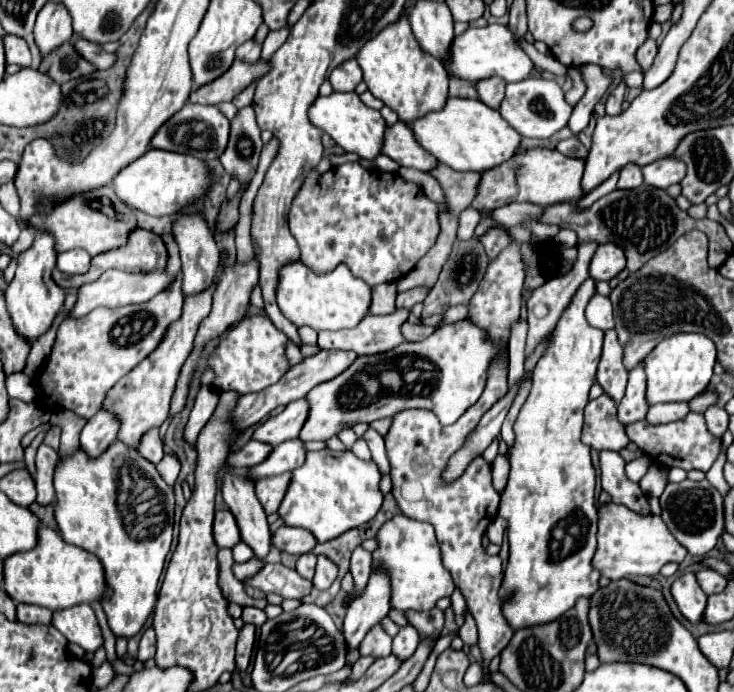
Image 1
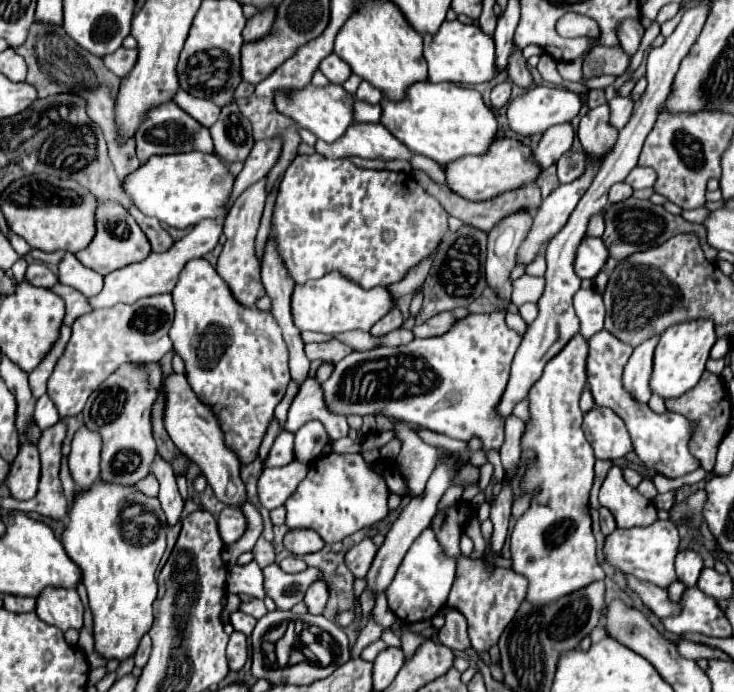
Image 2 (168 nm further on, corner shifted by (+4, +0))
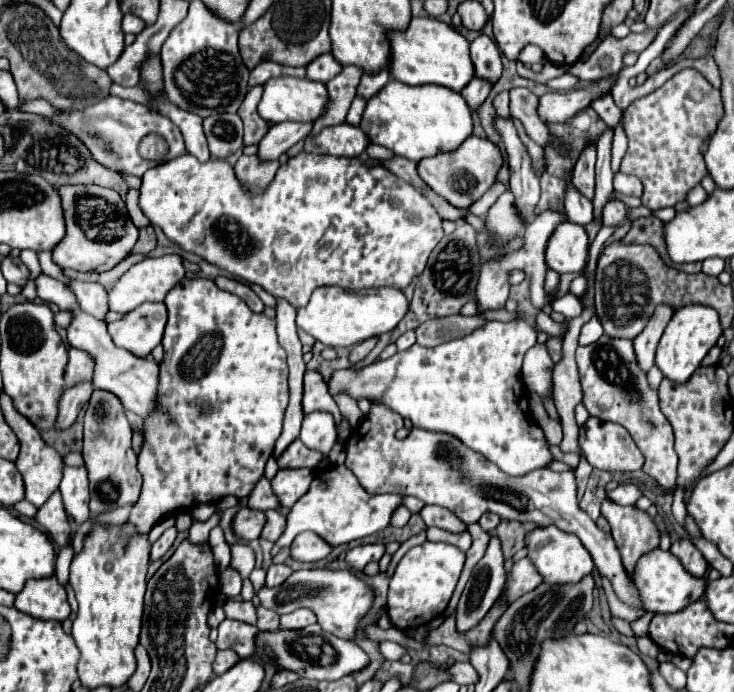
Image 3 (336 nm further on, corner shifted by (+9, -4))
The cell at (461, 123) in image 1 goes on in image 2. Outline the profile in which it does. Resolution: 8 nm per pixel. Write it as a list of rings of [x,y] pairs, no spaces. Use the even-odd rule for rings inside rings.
[[[420,82],[408,88],[404,102],[390,102],[382,98],[382,124],[402,142],[406,144],[414,154],[422,154],[432,158],[438,164],[454,162],[464,156],[480,156],[486,154],[492,142],[498,136],[498,120],[494,112],[484,104],[482,96],[474,88],[464,88],[456,84],[432,84],[432,82]]]

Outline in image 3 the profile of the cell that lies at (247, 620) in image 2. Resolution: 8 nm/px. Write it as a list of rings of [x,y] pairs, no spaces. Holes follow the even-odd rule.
[[[223,620],[219,624],[219,636],[215,640],[217,650],[235,650],[239,658],[249,658],[255,654],[255,638],[257,626],[239,622],[239,620]]]

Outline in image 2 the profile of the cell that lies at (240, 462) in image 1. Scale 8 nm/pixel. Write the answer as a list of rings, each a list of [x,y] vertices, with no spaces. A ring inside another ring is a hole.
[[[280,432],[270,448],[270,454],[264,460],[264,468],[272,468],[272,466],[286,466],[288,462],[294,460],[292,454],[292,442],[294,442],[294,434],[290,432]]]

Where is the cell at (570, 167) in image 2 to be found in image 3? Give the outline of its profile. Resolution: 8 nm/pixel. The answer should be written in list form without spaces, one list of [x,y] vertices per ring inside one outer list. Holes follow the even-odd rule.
[[[571,176],[567,178],[567,198],[565,198],[565,210],[571,222],[585,226],[589,222],[593,222],[593,204],[583,198],[571,184]]]

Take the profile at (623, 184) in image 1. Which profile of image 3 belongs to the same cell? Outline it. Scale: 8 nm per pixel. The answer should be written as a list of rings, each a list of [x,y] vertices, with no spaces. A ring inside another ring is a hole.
[[[611,200],[603,208],[603,224],[605,226],[621,226],[625,220],[625,204],[619,200]]]

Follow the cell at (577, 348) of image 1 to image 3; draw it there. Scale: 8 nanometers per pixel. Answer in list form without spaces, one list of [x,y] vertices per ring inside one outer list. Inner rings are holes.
[[[555,526],[533,530],[527,536],[527,550],[529,550],[529,558],[533,560],[539,574],[545,578],[545,582],[573,584],[573,582],[579,582],[583,576],[591,574],[591,570],[595,568],[595,564],[591,560],[591,554],[579,542],[579,538],[575,534],[567,534],[567,532],[559,530]]]

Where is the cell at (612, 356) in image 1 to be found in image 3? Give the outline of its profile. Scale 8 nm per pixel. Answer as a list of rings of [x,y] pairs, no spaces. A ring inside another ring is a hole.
[[[601,336],[599,342],[577,348],[577,368],[583,386],[583,404],[591,416],[623,424],[637,448],[645,456],[643,472],[655,478],[663,488],[673,488],[677,478],[677,454],[673,450],[673,430],[659,408],[657,390],[649,386],[647,374],[635,364],[633,340]]]

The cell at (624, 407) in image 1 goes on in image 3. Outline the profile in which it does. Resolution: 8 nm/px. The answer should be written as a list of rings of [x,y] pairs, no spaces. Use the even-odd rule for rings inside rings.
[[[657,306],[655,314],[651,316],[649,324],[645,326],[645,330],[633,340],[635,344],[635,354],[637,354],[637,362],[643,370],[649,370],[655,364],[655,348],[657,342],[665,330],[665,326],[669,324],[671,316],[673,316],[673,308],[669,306]]]

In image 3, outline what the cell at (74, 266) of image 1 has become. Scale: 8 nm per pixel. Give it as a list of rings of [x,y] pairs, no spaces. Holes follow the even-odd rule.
[[[73,280],[73,282],[69,284],[69,288],[75,292],[79,306],[81,306],[87,314],[91,314],[91,316],[95,316],[95,318],[99,318],[99,320],[105,318],[105,314],[109,312],[109,306],[107,306],[107,290],[105,290],[101,284]]]

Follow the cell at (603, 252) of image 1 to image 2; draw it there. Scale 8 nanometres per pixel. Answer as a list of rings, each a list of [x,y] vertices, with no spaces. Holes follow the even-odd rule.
[[[584,238],[576,254],[576,274],[580,278],[596,278],[608,260],[608,248],[600,238]]]

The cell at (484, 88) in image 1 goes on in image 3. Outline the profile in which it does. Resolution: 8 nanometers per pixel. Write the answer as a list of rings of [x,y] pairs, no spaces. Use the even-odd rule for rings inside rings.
[[[509,92],[497,94],[495,100],[493,100],[493,106],[495,106],[495,112],[497,112],[501,118],[509,118]]]

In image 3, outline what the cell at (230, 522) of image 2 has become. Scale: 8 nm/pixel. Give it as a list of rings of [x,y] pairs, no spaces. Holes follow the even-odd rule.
[[[241,508],[233,520],[233,530],[239,540],[255,540],[265,526],[265,512],[253,508]]]

